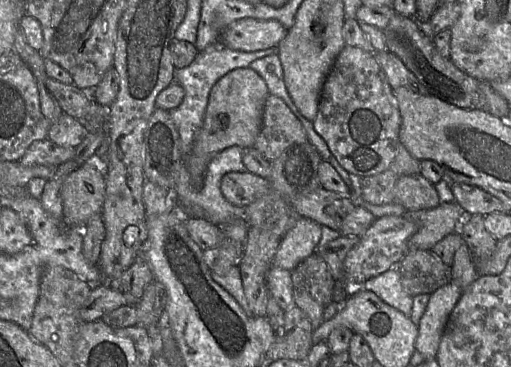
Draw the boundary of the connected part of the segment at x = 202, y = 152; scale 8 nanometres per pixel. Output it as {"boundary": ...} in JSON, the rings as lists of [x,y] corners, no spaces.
{"boundary":[[[237,68],[221,77],[212,87],[203,124],[196,136],[188,163],[192,184],[200,189],[210,161],[221,151],[232,146],[252,148],[262,124],[263,108],[268,88],[252,68]]]}

